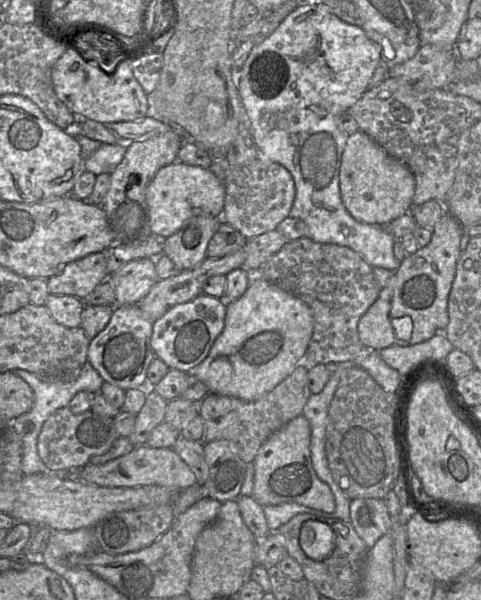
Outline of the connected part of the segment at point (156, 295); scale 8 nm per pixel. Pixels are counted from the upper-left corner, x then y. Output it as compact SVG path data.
M244 248L219 259L210 259L207 257L201 264L192 270L184 270L181 271L178 275L169 277L164 280L158 280L152 286L147 296L137 305L145 315L145 318L154 323L174 306L189 302L200 294L203 294L203 285L209 278L217 275L226 276L231 271L240 268L243 265L245 259L246 252Z

